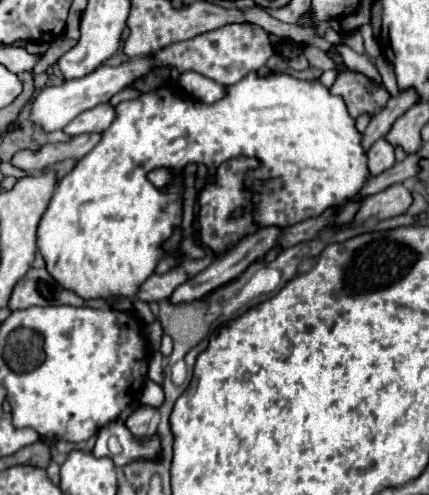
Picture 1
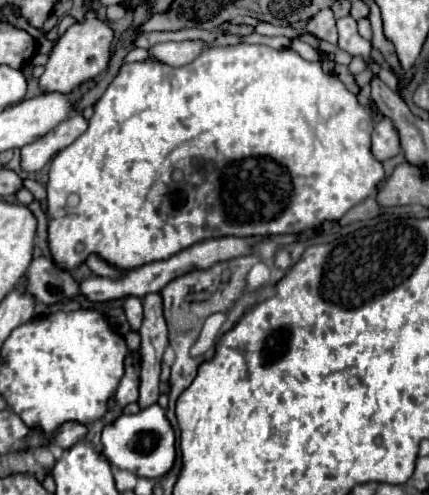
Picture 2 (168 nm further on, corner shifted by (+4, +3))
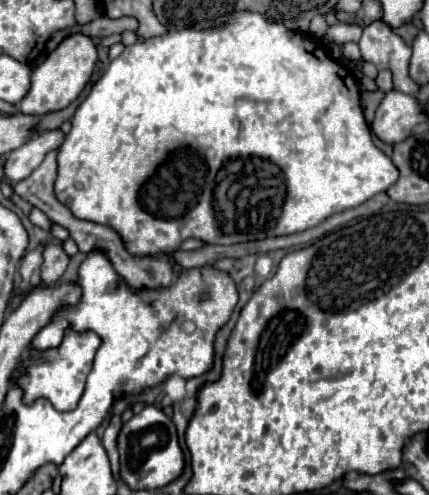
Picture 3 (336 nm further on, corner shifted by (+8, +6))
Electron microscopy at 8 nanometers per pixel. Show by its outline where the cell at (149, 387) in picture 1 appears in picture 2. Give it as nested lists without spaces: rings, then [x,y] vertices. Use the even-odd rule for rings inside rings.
[[[158,404],[144,408],[134,416],[120,416],[114,424],[108,424],[102,432],[102,444],[104,456],[110,460],[110,464],[140,478],[162,478],[176,462],[176,434]]]

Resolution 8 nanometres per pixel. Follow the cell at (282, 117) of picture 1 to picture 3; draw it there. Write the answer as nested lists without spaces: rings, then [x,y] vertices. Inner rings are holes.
[[[242,11],[242,13],[236,13],[228,27],[220,29],[220,31],[196,31],[196,29],[184,29],[184,31],[170,31],[166,35],[160,35],[160,37],[152,37],[152,39],[146,39],[144,43],[134,43],[130,47],[124,49],[124,53],[114,59],[108,69],[104,71],[104,75],[100,77],[100,81],[90,89],[88,97],[80,103],[80,107],[76,109],[74,117],[72,117],[72,129],[70,133],[66,135],[66,141],[60,145],[58,149],[58,177],[56,177],[56,185],[54,185],[54,193],[56,193],[56,199],[62,203],[62,205],[68,205],[68,209],[72,213],[76,213],[76,217],[80,217],[82,221],[96,221],[100,225],[108,225],[110,229],[116,229],[116,233],[120,233],[120,237],[124,237],[124,241],[128,241],[128,253],[172,253],[172,249],[180,249],[180,245],[190,239],[190,237],[196,237],[196,239],[202,239],[204,243],[210,243],[210,245],[234,245],[234,243],[242,243],[242,241],[252,241],[252,239],[266,239],[266,237],[276,237],[276,235],[290,235],[290,233],[298,233],[298,231],[304,231],[304,229],[310,229],[318,223],[322,223],[326,217],[334,215],[334,213],[340,213],[340,211],[346,211],[346,209],[352,209],[352,207],[358,207],[362,205],[364,201],[368,201],[370,197],[378,195],[380,191],[386,191],[396,179],[398,179],[398,169],[394,167],[394,163],[390,161],[390,157],[386,157],[372,141],[372,135],[370,135],[370,129],[366,125],[366,119],[362,115],[362,107],[360,107],[360,85],[356,81],[356,77],[352,75],[352,71],[346,71],[340,63],[336,65],[336,61],[332,61],[328,55],[326,55],[326,49],[320,45],[320,41],[312,41],[300,33],[294,33],[294,31],[288,31],[284,25],[280,23],[268,23],[260,13],[250,13],[250,11]]]

